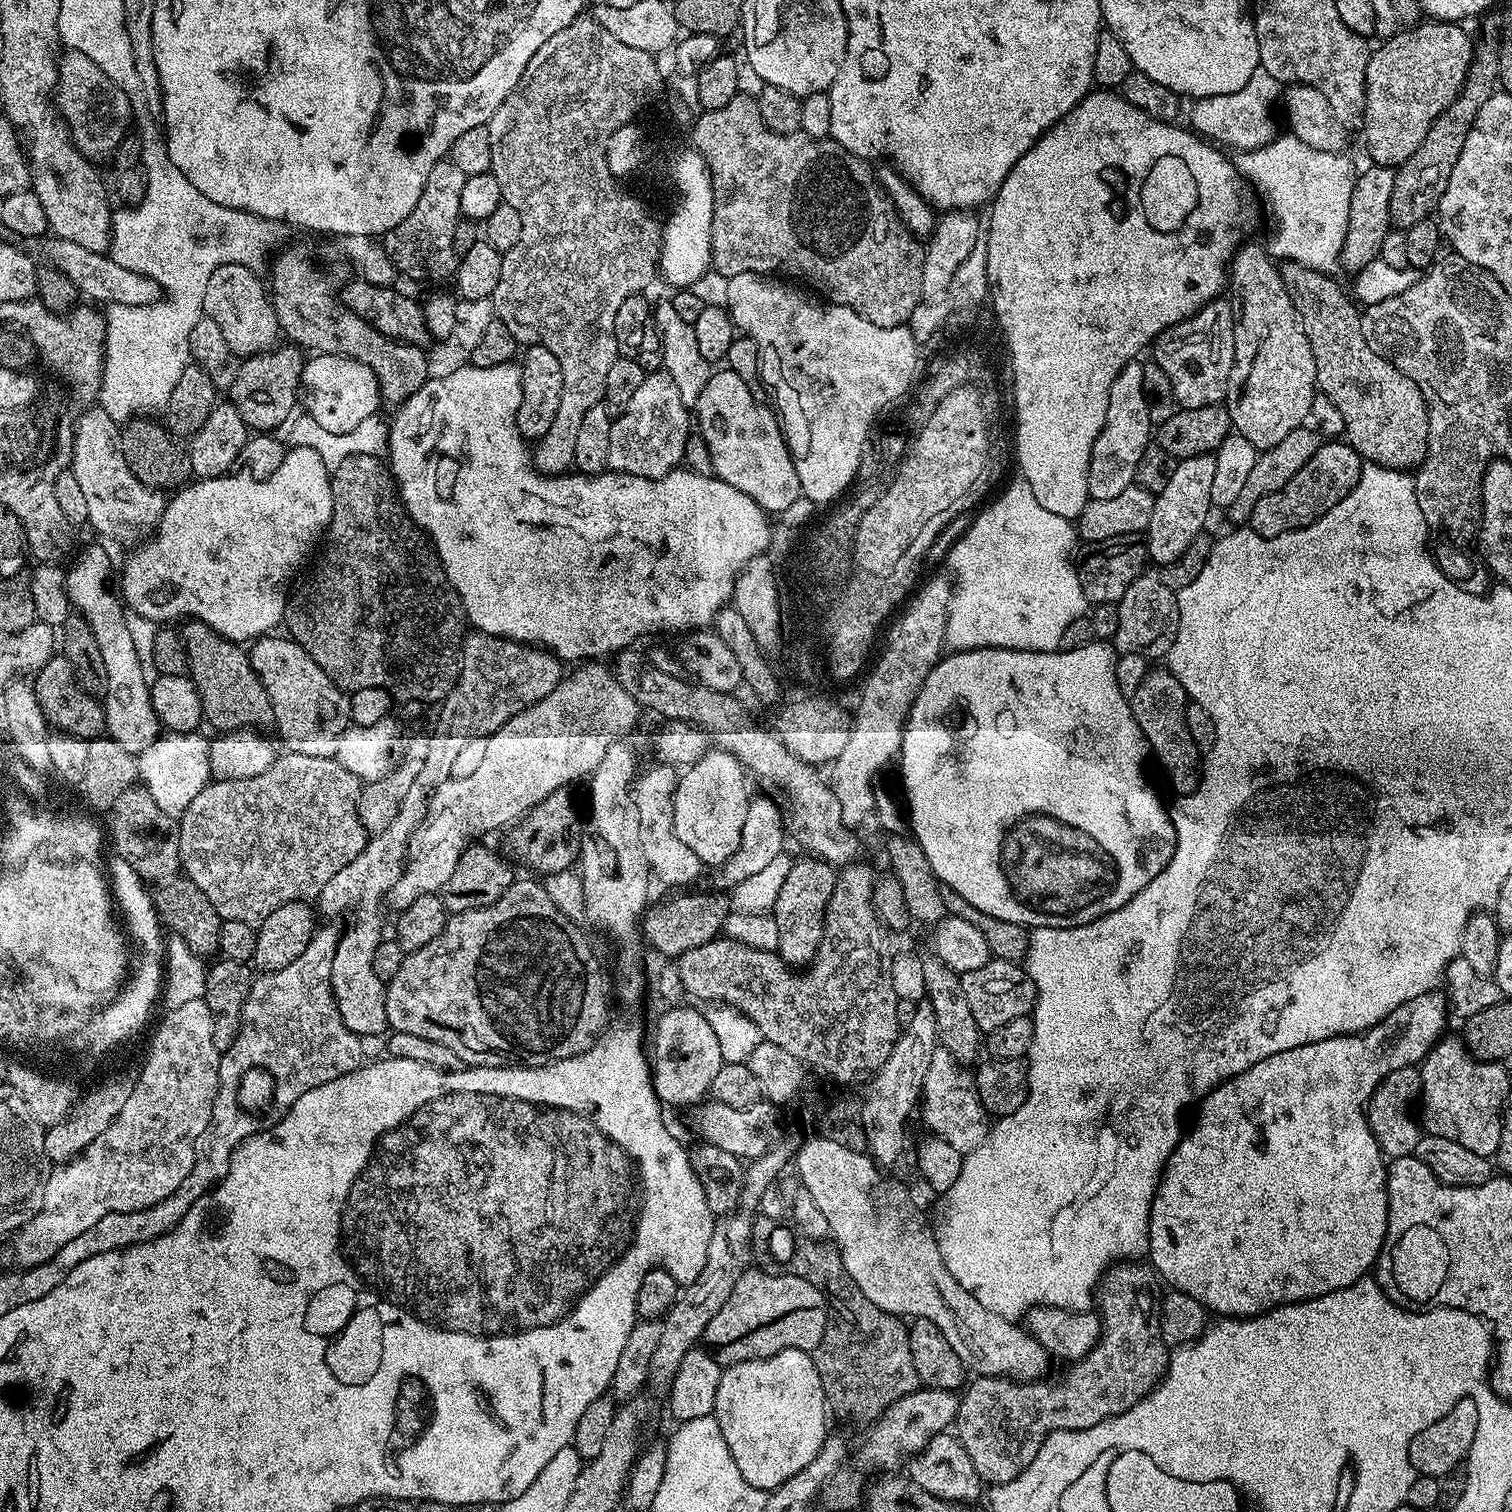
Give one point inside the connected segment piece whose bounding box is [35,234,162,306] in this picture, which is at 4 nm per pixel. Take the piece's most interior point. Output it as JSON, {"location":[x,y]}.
{"location":[95,274]}

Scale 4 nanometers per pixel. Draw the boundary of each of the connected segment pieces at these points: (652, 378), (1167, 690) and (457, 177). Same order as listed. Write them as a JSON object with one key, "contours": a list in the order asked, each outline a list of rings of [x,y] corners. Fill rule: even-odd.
{"contours":[[[[652,370],[645,375],[634,398],[612,421],[608,468],[644,479],[662,480],[681,467],[690,435],[689,405],[682,402],[674,378],[663,370]]],[[[1149,671],[1142,686],[1130,697],[1130,703],[1147,747],[1151,755],[1153,752],[1160,759],[1161,766],[1168,771],[1168,776],[1172,779],[1173,790],[1180,796],[1190,795],[1202,779],[1202,772],[1198,767],[1202,760],[1202,748],[1188,728],[1190,701],[1182,682],[1178,682],[1178,678],[1174,678],[1174,674],[1170,671]]],[[[451,159],[439,160],[430,170],[426,178],[426,186],[422,186],[422,198],[418,198],[418,203],[414,205],[414,210],[398,222],[389,232],[385,232],[382,243],[390,262],[395,266],[397,273],[401,277],[409,276],[412,280],[444,280],[455,277],[458,257],[454,250],[454,226],[462,219],[460,207],[462,206],[462,186],[465,182],[462,170],[454,166]]]]}

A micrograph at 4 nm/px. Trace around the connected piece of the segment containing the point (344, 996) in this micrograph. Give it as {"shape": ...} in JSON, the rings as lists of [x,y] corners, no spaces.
{"shape":[[[360,920],[345,936],[343,933],[337,939],[336,953],[332,963],[332,996],[336,1000],[336,1009],[340,1011],[340,1017],[346,1027],[359,1037],[366,1034],[384,1036],[389,1031],[388,1019],[386,1018],[386,1002],[384,1001],[386,984],[385,981],[378,978],[378,974],[374,974],[374,966],[372,965],[373,947],[373,941],[368,941],[368,924],[366,921]]]}

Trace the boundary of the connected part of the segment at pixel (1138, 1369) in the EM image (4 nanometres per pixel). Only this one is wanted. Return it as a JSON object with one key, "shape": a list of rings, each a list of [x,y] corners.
{"shape":[[[1117,1262],[1100,1278],[1094,1300],[1098,1305],[1098,1315],[1102,1321],[1102,1331],[1098,1342],[1081,1360],[1073,1360],[1057,1380],[1007,1380],[1004,1376],[976,1376],[963,1389],[960,1405],[956,1411],[954,1435],[960,1445],[970,1454],[974,1470],[978,1470],[985,1485],[995,1486],[1017,1480],[1030,1466],[1030,1462],[1044,1445],[1050,1432],[1081,1432],[1098,1426],[1107,1420],[1130,1410],[1156,1388],[1168,1369],[1170,1346],[1164,1341],[1160,1329],[1161,1293],[1156,1293],[1158,1277],[1144,1262]]]}

